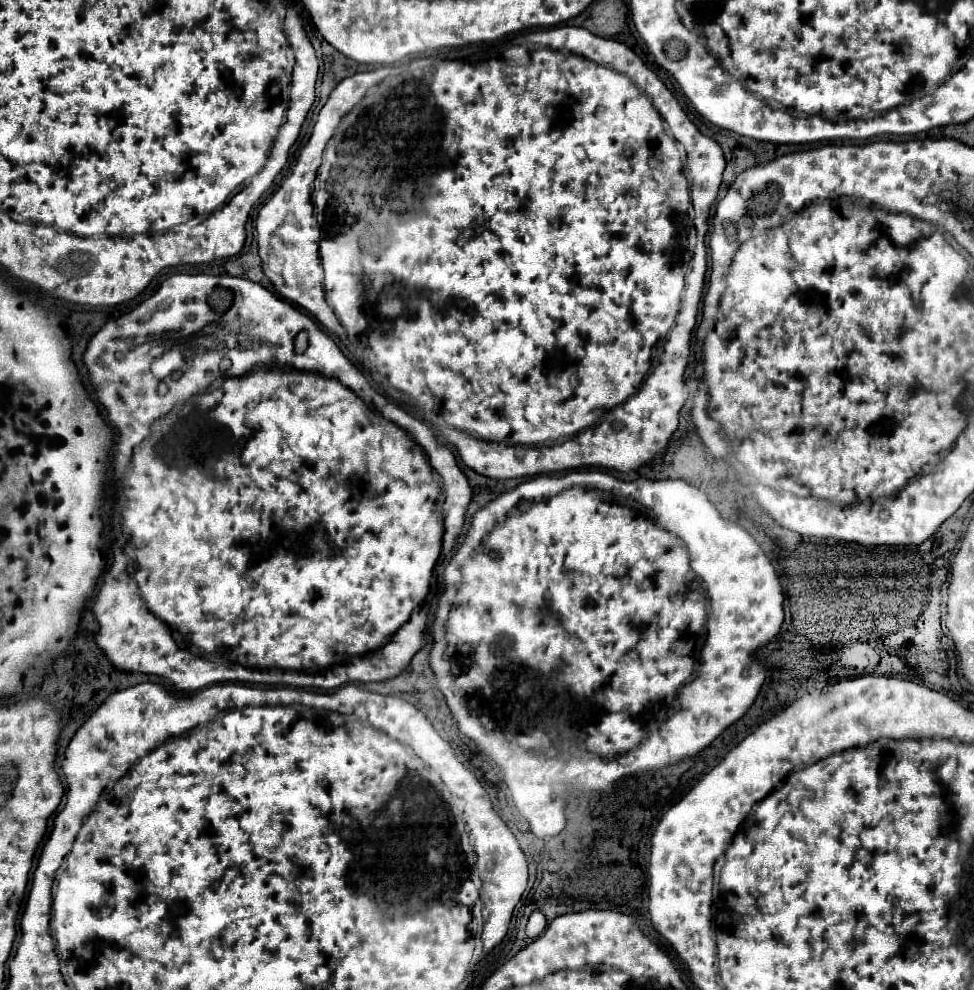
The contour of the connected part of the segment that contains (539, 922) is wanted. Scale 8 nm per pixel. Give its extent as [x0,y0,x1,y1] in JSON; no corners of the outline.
[527,911,547,939]

